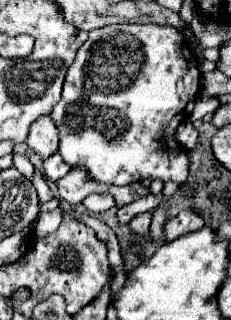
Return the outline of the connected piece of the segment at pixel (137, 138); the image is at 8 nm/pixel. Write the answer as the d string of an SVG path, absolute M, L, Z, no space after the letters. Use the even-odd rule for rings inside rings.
M111 24L111 26L105 26L105 28L89 32L87 42L77 50L77 58L75 58L73 66L67 70L61 102L51 112L51 118L53 118L53 122L55 122L57 130L59 130L59 154L61 154L61 158L71 168L83 166L87 170L89 178L93 178L95 182L101 182L101 184L125 186L125 184L131 184L131 182L139 182L143 178L163 180L163 182L171 180L171 182L183 184L189 178L189 158L187 158L187 150L177 140L177 128L187 118L187 114L193 112L195 98L197 98L197 92L199 92L199 84L201 84L199 60L197 60L193 48L189 46L189 42L173 26L159 26L159 24Z

